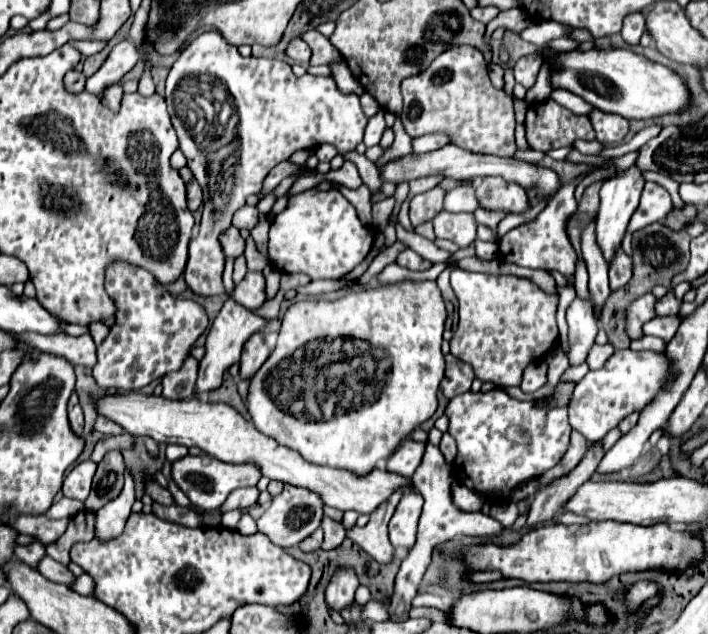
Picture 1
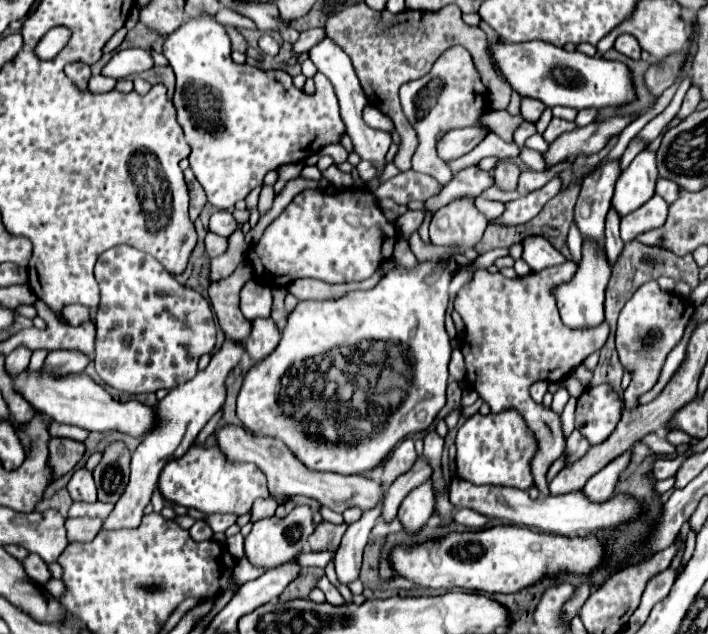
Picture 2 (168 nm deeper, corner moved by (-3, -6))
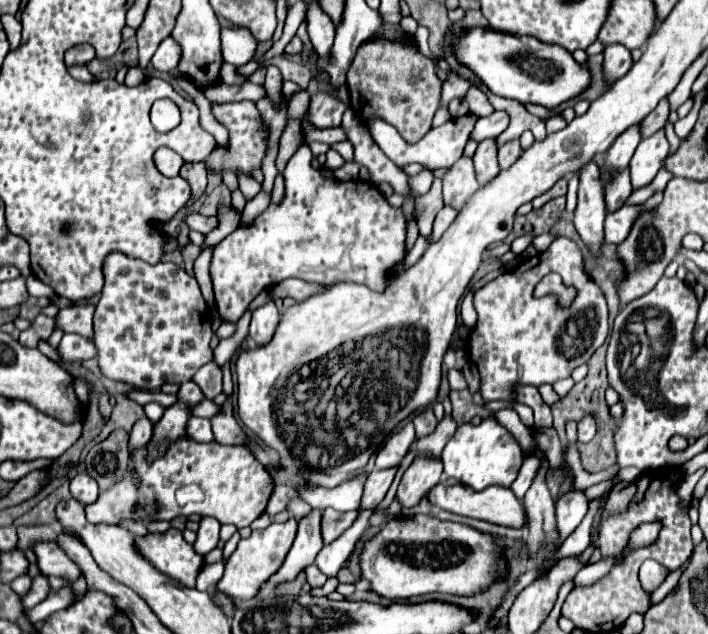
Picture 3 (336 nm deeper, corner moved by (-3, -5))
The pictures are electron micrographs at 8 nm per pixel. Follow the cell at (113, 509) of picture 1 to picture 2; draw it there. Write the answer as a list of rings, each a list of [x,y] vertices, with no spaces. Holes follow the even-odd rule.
[[[226,338],[224,344],[222,344],[222,348],[212,354],[212,360],[210,360],[210,364],[208,364],[206,370],[198,370],[198,374],[190,382],[172,388],[168,392],[168,396],[158,402],[158,424],[156,424],[154,432],[150,432],[148,436],[144,436],[144,440],[140,442],[140,446],[132,454],[130,482],[128,482],[124,494],[120,496],[120,500],[116,502],[112,514],[104,520],[104,528],[106,530],[136,528],[140,524],[142,510],[150,502],[152,490],[154,490],[154,486],[158,482],[158,476],[160,476],[162,468],[170,460],[180,458],[190,448],[190,444],[194,442],[194,438],[198,436],[198,432],[208,424],[208,420],[224,404],[228,372],[240,362],[242,354],[244,354],[244,344],[232,342],[232,340]]]

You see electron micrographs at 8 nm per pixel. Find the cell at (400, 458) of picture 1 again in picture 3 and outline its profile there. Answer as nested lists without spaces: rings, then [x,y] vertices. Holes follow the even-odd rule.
[[[406,421],[406,425],[402,429],[392,431],[384,439],[384,443],[378,447],[378,451],[376,451],[376,469],[396,467],[404,459],[412,439],[416,439],[414,427],[412,427],[412,421]]]

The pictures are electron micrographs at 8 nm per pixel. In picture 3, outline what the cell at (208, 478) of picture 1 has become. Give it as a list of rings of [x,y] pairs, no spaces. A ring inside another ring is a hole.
[[[182,437],[166,449],[166,455],[148,461],[146,447],[130,451],[130,467],[122,481],[114,483],[108,491],[86,505],[86,519],[90,523],[110,523],[120,525],[122,521],[172,521],[178,515],[188,515],[184,507],[176,503],[176,489],[188,483],[196,483],[202,493],[202,503],[192,503],[192,513],[202,517],[214,517],[222,525],[234,525],[236,529],[248,527],[266,509],[272,495],[274,481],[264,465],[246,447],[228,447],[220,443],[198,443],[194,439]],[[132,471],[138,473],[136,487]]]

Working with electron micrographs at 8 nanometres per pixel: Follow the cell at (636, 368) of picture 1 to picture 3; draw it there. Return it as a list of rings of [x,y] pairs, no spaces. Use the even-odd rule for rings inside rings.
[[[584,417],[578,423],[578,443],[588,443],[596,435],[596,423],[592,417]]]

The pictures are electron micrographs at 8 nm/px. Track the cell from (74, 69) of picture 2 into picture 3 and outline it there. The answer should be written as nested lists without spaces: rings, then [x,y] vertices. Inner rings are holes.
[[[82,43],[82,45],[76,45],[76,47],[70,47],[64,55],[66,59],[66,65],[86,65],[90,59],[96,57],[96,51],[92,45],[88,43]]]

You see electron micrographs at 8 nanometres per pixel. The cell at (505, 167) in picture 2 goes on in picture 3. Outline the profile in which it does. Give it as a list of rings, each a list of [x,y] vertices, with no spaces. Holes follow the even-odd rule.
[[[512,139],[508,143],[504,143],[500,149],[498,149],[498,163],[502,169],[508,169],[518,157],[520,157],[522,149],[520,149],[520,139]]]

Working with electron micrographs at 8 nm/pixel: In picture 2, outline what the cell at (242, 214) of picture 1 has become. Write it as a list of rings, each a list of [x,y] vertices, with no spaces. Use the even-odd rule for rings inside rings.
[[[216,212],[210,218],[210,232],[216,232],[220,236],[230,236],[234,230],[238,230],[238,220],[232,216],[232,212]]]

